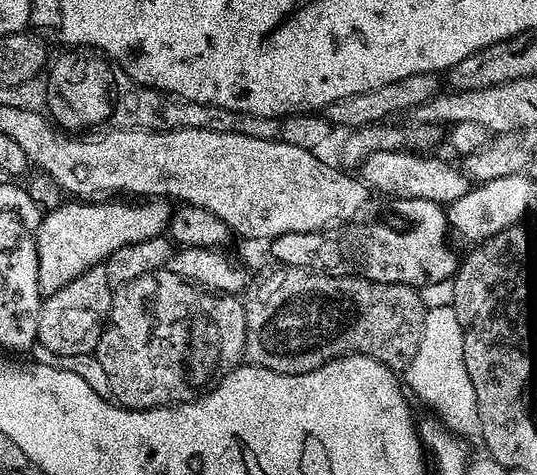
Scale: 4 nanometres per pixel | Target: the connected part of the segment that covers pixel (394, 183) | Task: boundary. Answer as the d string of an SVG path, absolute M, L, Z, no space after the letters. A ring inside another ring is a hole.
M413 150L376 152L360 164L359 176L374 193L382 192L383 195L394 196L397 200L425 200L421 202L428 202L433 206L451 205L469 192L470 177L460 167L452 168L429 155L433 154L418 154Z

